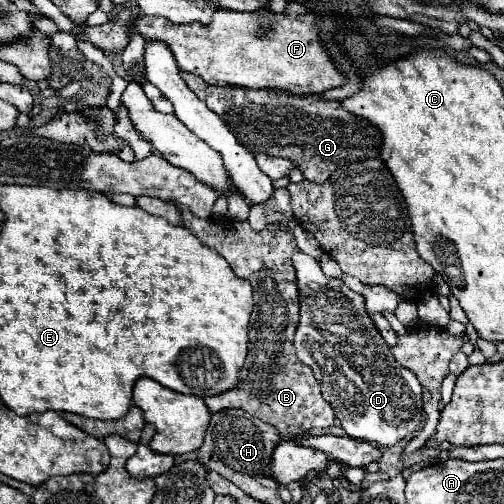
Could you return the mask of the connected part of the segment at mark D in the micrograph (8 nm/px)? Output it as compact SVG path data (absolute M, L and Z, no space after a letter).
M298 252L292 260L300 290L300 324L296 328L294 348L298 358L314 370L314 376L322 388L322 396L334 408L340 426L350 438L360 438L380 446L394 446L400 440L410 438L422 420L422 386L418 378L408 372L408 368L402 368L390 354L390 346L384 342L380 332L376 332L368 316L364 296L352 292L342 280L328 278L314 258Z

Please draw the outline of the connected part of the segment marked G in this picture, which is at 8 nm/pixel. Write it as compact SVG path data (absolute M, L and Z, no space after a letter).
M182 72L182 78L190 90L228 124L230 132L244 148L252 154L264 152L292 160L292 164L302 170L302 176L314 184L326 182L336 168L348 162L368 160L380 154L380 130L362 116L346 112L338 100L324 100L320 94L298 96L286 90L210 86L190 72Z

